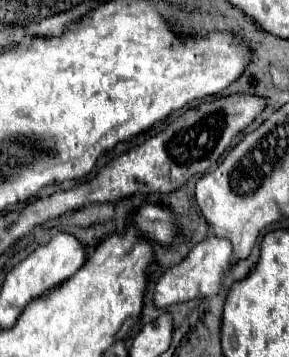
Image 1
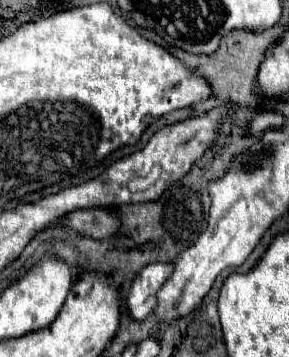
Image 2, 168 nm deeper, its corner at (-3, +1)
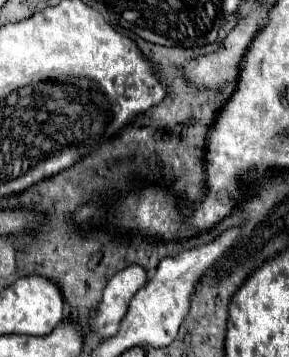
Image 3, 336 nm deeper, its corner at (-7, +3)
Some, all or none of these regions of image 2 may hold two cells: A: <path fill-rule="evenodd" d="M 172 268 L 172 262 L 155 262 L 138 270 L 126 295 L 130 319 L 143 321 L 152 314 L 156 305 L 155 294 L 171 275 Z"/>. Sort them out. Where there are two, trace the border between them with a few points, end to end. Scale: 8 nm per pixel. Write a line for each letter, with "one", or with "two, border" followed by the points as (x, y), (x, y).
A: one

